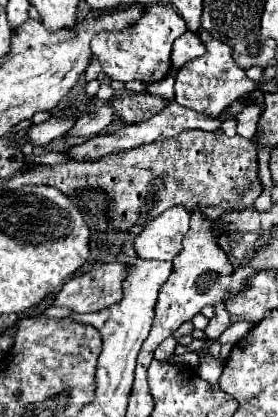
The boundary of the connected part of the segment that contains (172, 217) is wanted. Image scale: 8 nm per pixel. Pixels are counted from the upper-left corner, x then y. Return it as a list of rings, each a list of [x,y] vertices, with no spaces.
[[[182,205],[166,209],[158,217],[150,219],[146,229],[134,241],[140,257],[172,261],[180,249],[182,239],[190,231],[190,211]]]

